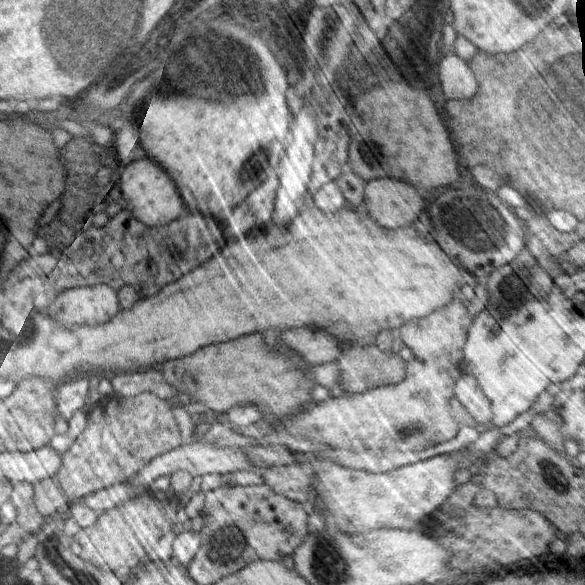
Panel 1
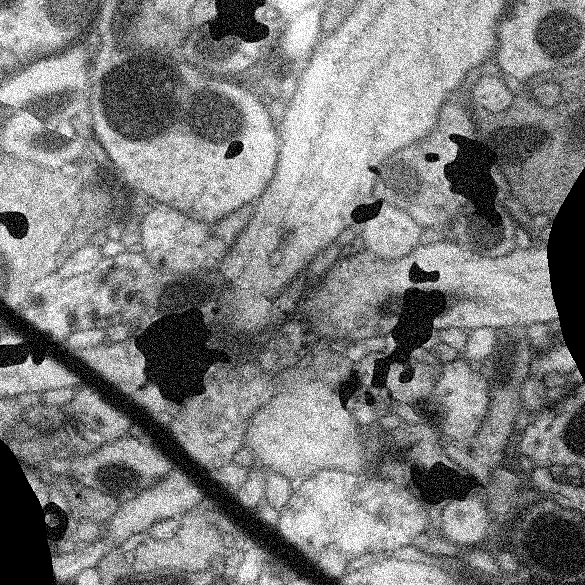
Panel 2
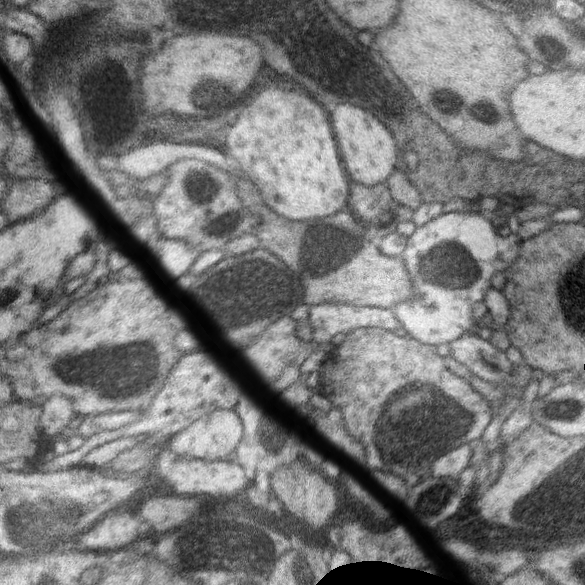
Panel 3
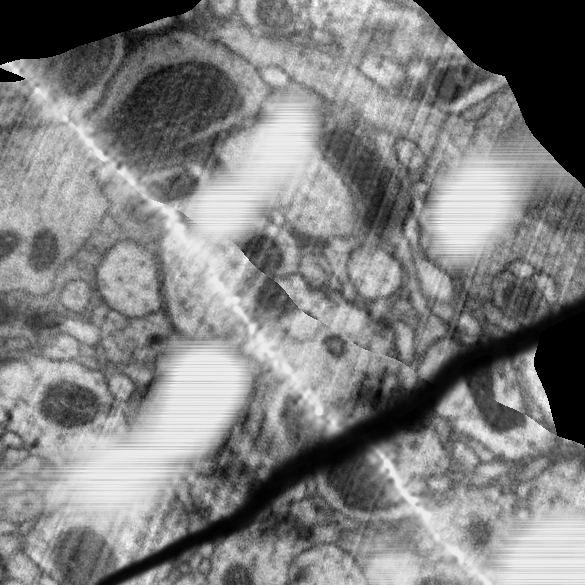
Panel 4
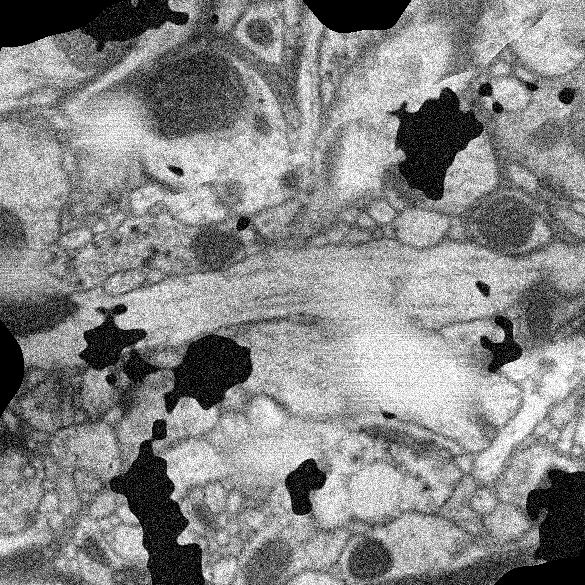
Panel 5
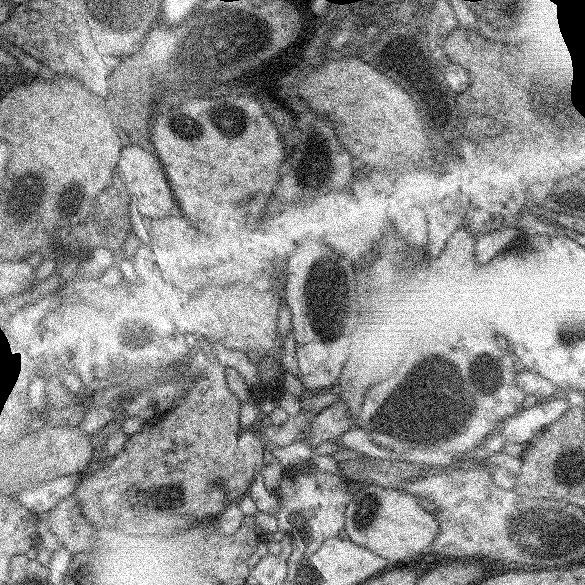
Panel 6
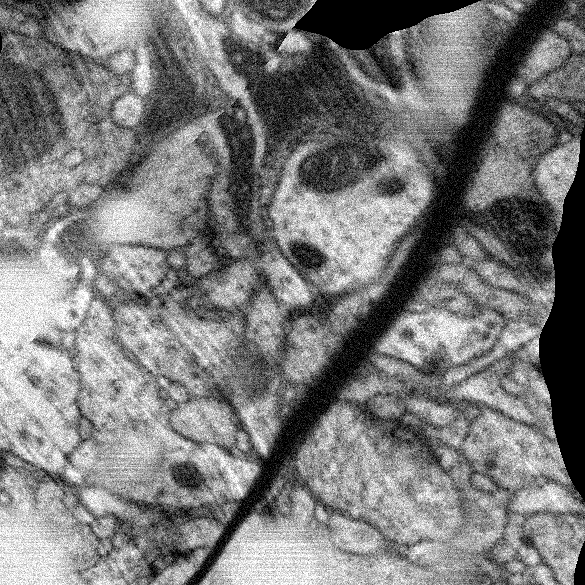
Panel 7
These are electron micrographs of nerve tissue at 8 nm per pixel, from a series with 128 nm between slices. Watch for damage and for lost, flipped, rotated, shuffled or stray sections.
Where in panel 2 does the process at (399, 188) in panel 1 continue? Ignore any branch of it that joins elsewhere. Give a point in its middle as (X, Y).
(387, 231)

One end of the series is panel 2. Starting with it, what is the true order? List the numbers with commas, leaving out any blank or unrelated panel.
2, 5, 1, 7, 6, 4, 3

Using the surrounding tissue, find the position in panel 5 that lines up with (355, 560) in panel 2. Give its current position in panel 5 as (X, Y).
(374, 521)

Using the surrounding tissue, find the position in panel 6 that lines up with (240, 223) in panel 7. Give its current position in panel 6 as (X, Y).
(313, 152)

